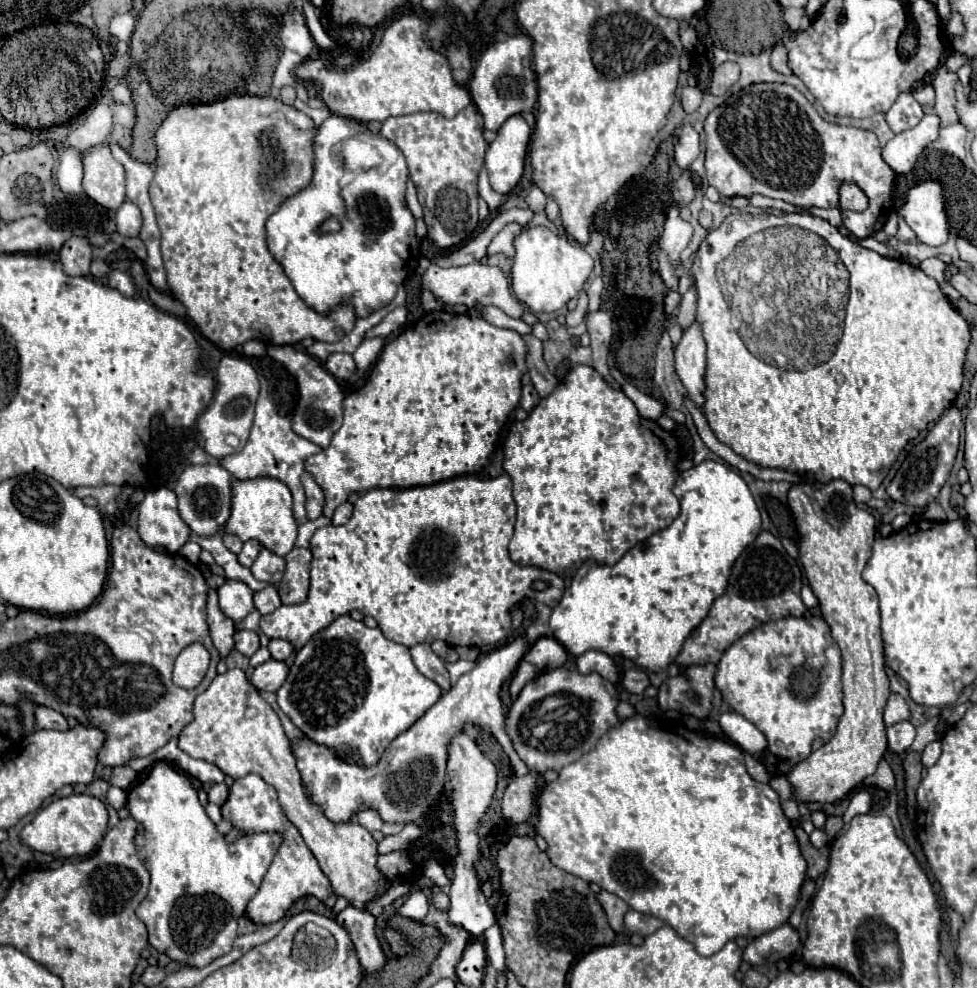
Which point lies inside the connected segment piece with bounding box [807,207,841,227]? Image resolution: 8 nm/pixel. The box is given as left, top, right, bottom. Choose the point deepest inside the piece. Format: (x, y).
(832, 215)

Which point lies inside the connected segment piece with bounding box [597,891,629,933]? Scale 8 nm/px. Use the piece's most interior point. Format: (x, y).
(615, 908)

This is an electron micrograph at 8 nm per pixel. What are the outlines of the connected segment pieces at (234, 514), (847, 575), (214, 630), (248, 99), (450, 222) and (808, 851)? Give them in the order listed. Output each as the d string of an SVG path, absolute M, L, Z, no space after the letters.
M257 477L249 481L233 481L231 517L225 525L227 531L241 537L241 541L255 539L271 553L285 557L297 539L297 521L291 509L291 491L285 483L271 477Z
M803 475L803 485L791 485L787 503L799 533L799 559L819 599L823 619L841 647L845 693L845 713L833 739L813 751L805 761L797 763L787 779L795 787L793 797L797 801L837 803L861 785L863 779L875 773L887 751L883 707L891 691L883 669L885 657L879 631L879 607L875 589L861 579L875 541L875 517L855 503L853 485L843 479L823 483L811 475Z
M207 613L207 625L209 625L213 645L217 647L219 655L225 657L233 649L235 625L223 613Z
M231 95L227 99L215 101L215 103L183 103L177 105L167 119L161 123L161 127L155 133L155 143L157 143L157 159L155 159L155 177L151 181L149 187L149 195L151 195L151 203L155 207L157 213L157 225L161 229L161 255L163 255L163 263L165 263L165 271L167 271L167 285L169 285L169 293L185 305L187 315L193 319L193 323L199 327L199 331L213 341L219 349L231 351L237 345L243 345L249 339L259 339L265 345L295 345L301 343L303 339L311 337L317 341L327 341L327 343L335 343L339 339L343 339L347 333L351 333L357 315L355 315L355 307L351 303L339 303L335 309L331 309L329 313L317 313L315 309L311 309L295 291L293 283L287 279L283 267L279 265L279 261L271 255L269 247L267 247L267 219L281 207L283 201L291 199L293 195L297 195L299 191L303 191L305 187L309 187L313 173L315 173L315 155L313 155L313 145L315 145L315 135L317 135L317 125L313 123L313 119L305 113L299 111L299 121L295 117L295 109L283 105L283 101L279 97L273 95L265 95L265 97L255 97L255 95Z
M475 105L465 107L453 119L439 113L413 113L389 117L381 135L393 141L405 155L411 181L417 187L423 209L429 209L435 219L425 219L429 237L441 249L457 247L477 227L477 175L483 167L487 143L483 139L483 117Z
M797 827L795 833L801 843L801 853L809 863L809 877L819 877L829 867L829 847L821 847L821 849L813 847L809 835L801 827Z

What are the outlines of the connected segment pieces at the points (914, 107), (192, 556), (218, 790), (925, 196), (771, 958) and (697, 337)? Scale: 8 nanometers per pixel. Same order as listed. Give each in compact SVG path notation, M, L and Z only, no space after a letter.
M901 93L893 107L885 113L885 119L893 133L901 133L915 127L923 119L923 107L913 99L911 93Z
M188 541L178 552L179 555L185 557L191 563L197 564L201 553L201 547L193 541Z
M225 783L214 784L207 793L210 803L223 805L229 794L229 787Z
M923 179L907 191L907 201L897 215L915 231L917 239L927 245L943 245L949 235L943 185L935 179Z
M783 925L767 935L753 939L745 951L743 959L749 965L773 965L779 959L785 959L795 953L799 947L799 933L791 925Z
M693 321L675 347L675 365L677 375L683 381L691 401L701 407L703 405L703 375L705 375L705 339L701 325Z

